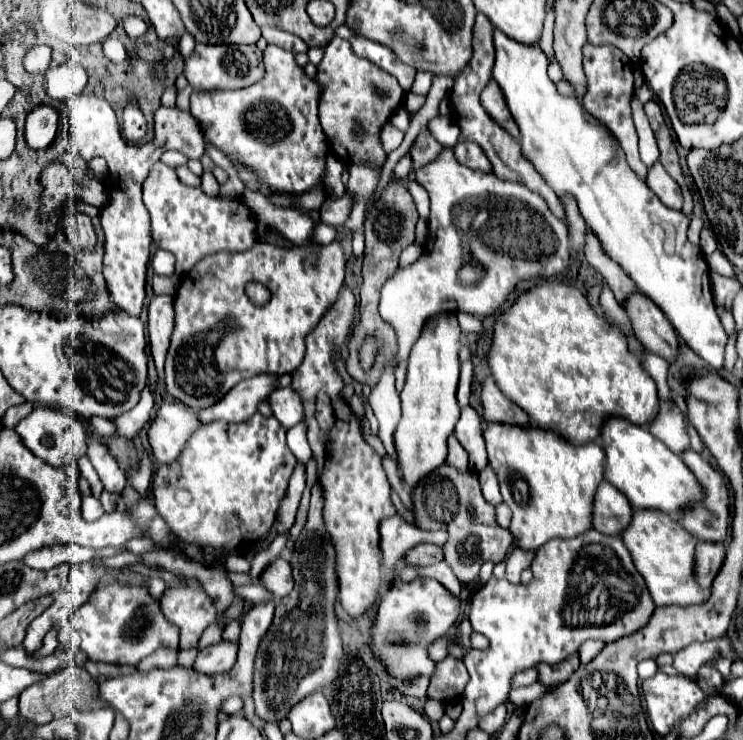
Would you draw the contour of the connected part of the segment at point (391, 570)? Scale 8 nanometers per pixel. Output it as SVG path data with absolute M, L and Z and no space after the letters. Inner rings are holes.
M399 515L383 519L379 525L381 535L381 577L383 583L391 583L397 577L399 559L413 549L419 543L433 543L433 545L445 545L447 543L447 531L423 531L415 525L405 523Z

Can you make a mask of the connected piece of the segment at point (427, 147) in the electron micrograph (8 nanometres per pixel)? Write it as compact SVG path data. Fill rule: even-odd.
M423 129L423 131L417 135L417 139L415 139L415 143L413 143L413 149L411 149L413 169L419 169L419 167L427 165L429 161L433 161L435 157L439 157L441 149L445 149L445 147L443 147L441 143L437 143L427 129Z

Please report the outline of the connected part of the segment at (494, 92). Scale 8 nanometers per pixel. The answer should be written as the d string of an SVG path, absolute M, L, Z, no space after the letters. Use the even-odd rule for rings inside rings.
M493 79L487 83L487 87L481 93L481 105L491 115L491 119L495 119L497 125L501 125L511 137L515 137L519 141L519 129L507 109L507 103L505 103L505 97L503 97L499 85Z

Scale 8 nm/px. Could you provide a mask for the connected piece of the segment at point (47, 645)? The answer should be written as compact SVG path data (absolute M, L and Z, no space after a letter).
M53 627L47 635L45 635L45 643L43 643L43 647L39 649L39 653L35 653L35 657L45 657L45 655L51 655L55 649L57 649L57 645L59 645L59 641L57 641L57 633L59 633L59 629L57 627Z

